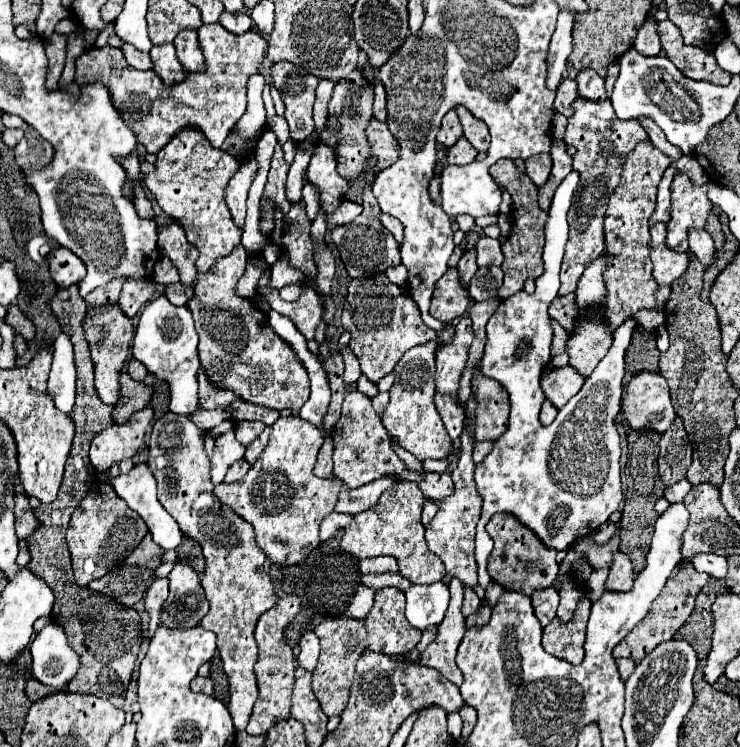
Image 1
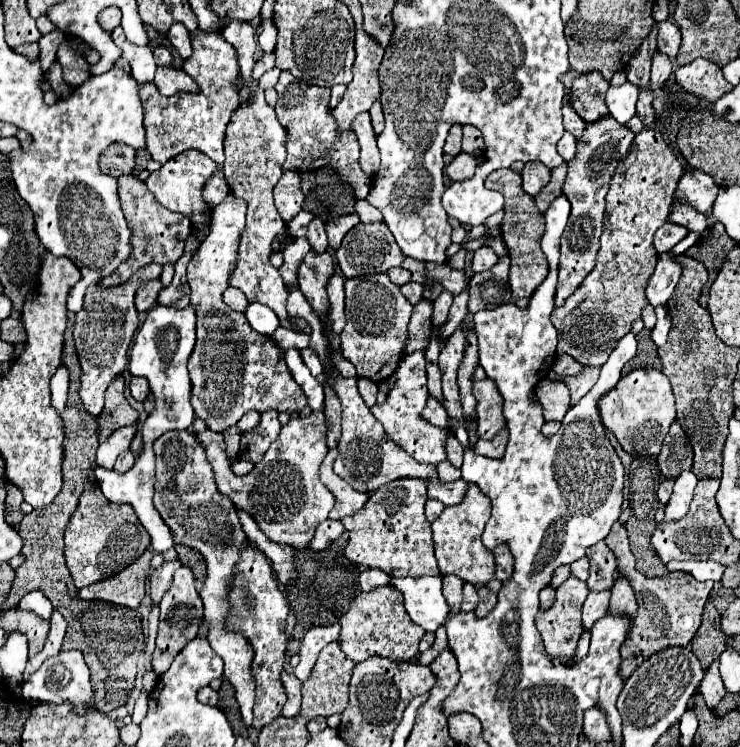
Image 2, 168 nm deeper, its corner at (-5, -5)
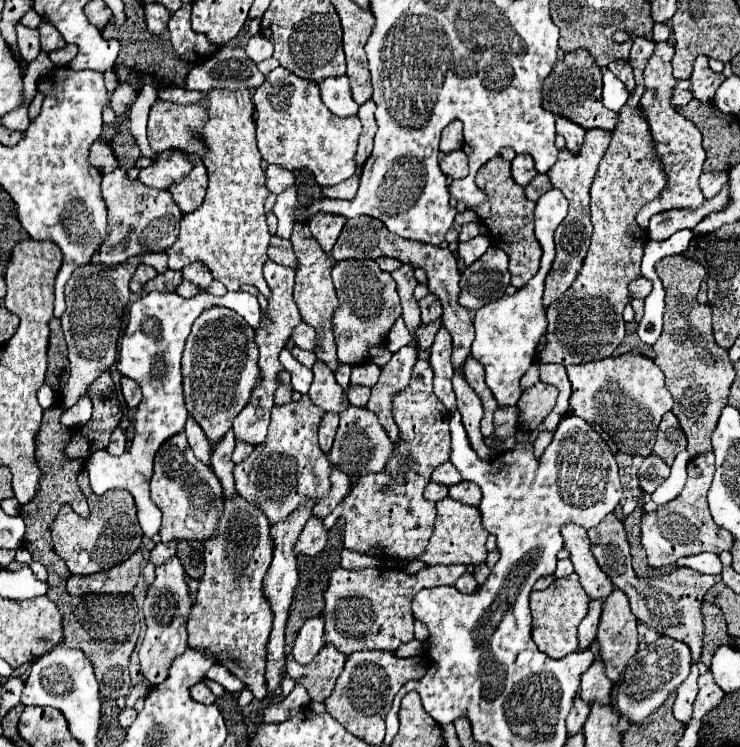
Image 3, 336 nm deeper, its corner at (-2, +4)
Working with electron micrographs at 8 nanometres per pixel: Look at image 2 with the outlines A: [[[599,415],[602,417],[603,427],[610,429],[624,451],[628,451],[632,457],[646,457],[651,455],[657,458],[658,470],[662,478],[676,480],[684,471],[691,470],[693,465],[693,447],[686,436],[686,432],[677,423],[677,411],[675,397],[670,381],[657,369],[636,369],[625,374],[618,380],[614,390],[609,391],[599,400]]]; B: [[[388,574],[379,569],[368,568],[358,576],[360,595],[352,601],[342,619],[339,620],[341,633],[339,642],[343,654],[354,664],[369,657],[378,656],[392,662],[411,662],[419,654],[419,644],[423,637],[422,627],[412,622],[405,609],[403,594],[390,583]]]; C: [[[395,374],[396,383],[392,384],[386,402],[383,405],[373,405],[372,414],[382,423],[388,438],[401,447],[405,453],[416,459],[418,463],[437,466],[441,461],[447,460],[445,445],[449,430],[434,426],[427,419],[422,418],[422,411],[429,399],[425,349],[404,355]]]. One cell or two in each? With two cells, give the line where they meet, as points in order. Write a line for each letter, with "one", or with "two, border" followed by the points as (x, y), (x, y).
A: two, border (675, 420), (663, 437), (656, 457)
B: two, border (390, 585), (386, 584), (361, 592)
C: one

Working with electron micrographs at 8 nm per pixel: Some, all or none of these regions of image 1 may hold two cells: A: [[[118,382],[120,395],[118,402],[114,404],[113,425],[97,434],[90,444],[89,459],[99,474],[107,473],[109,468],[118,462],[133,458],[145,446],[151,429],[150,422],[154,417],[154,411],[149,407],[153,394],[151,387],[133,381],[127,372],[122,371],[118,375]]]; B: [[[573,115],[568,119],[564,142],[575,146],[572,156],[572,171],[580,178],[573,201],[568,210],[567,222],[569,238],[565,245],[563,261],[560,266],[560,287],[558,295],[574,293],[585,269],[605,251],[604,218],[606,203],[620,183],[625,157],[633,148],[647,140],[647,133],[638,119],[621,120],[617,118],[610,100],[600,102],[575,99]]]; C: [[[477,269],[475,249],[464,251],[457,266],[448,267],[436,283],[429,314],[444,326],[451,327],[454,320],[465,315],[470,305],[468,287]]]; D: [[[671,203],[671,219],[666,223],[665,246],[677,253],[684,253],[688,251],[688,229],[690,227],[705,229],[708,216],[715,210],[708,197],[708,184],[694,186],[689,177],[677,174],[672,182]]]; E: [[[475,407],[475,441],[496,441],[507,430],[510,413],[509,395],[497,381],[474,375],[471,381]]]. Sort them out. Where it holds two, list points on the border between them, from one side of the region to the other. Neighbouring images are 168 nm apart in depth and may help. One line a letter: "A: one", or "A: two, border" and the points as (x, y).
A: two, border (148, 405), (133, 413), (122, 423), (113, 423)
B: one
C: two, border (456, 266), (457, 280), (463, 288), (467, 289)
D: one
E: one

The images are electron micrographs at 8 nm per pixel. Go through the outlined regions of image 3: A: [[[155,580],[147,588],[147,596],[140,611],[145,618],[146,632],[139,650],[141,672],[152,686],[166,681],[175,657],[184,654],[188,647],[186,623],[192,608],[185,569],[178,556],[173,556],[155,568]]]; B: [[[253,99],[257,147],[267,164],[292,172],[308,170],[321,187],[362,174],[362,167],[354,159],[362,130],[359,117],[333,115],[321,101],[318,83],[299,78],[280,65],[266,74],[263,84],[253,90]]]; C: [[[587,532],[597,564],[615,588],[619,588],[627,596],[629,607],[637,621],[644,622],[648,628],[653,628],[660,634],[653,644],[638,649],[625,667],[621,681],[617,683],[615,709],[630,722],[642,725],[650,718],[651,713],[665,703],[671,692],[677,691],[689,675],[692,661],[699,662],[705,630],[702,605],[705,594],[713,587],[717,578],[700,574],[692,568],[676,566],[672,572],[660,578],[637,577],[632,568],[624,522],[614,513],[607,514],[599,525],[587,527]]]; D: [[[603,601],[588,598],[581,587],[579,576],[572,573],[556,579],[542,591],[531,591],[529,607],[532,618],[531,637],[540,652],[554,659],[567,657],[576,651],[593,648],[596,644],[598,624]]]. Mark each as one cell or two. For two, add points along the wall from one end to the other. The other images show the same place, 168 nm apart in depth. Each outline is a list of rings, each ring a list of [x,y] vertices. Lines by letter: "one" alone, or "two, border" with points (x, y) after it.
A: one
B: one
C: two, border (660, 635), (668, 635), (682, 641), (690, 649), (692, 660)
D: two, border (591, 601), (586, 614), (577, 626), (577, 650)

